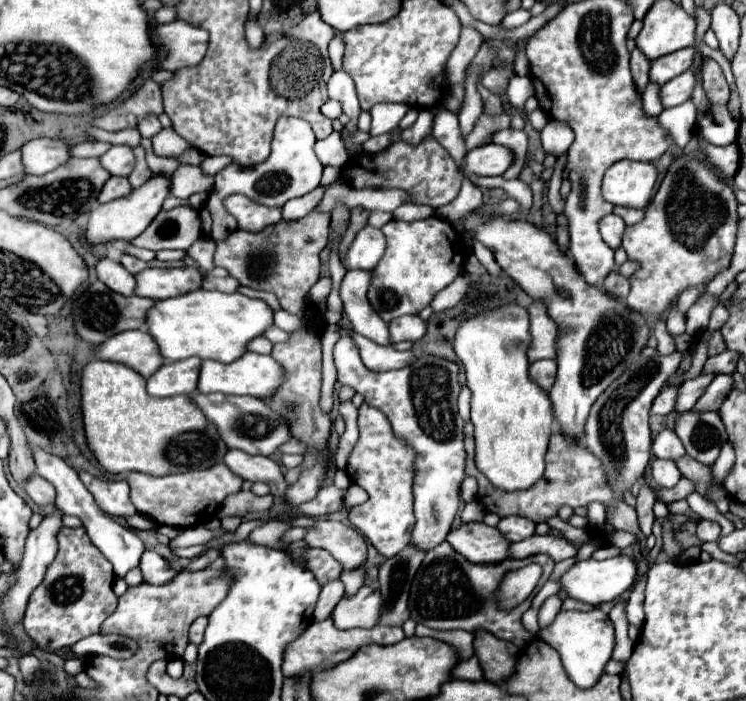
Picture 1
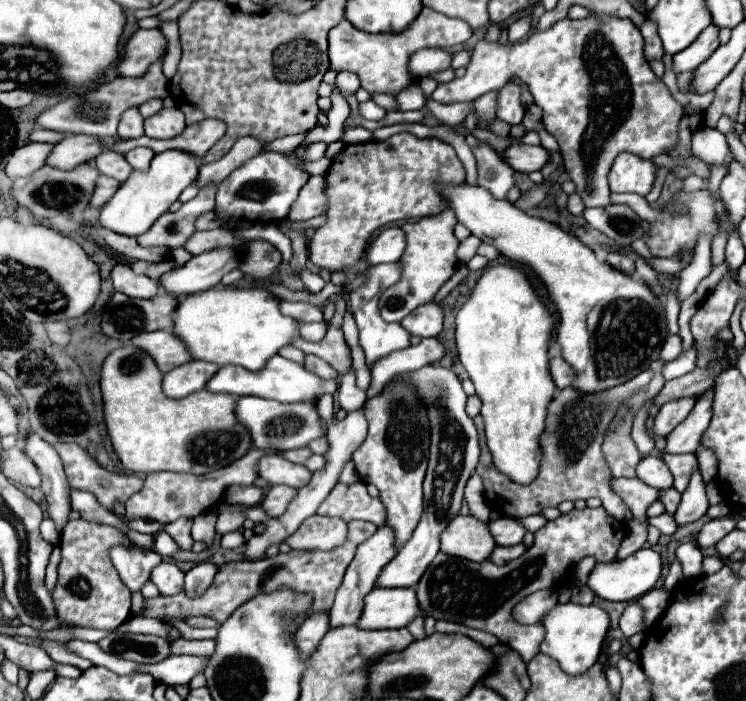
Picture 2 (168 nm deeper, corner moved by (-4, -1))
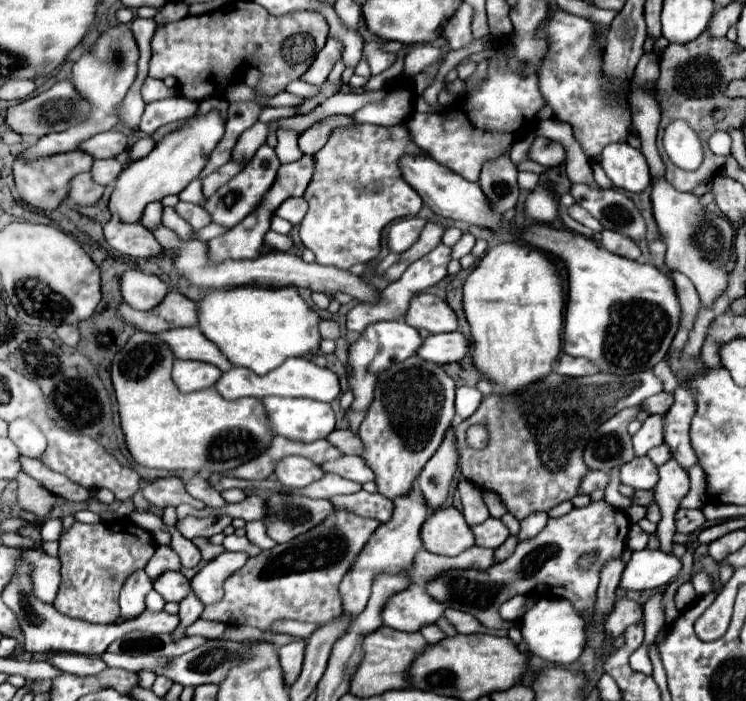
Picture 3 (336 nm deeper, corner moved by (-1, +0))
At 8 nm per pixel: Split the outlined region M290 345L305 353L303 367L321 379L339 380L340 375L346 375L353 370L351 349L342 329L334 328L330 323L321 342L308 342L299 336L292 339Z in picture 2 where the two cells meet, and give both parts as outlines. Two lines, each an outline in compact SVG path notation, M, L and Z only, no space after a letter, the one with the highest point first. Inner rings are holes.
M328 323L326 336L321 342L313 343L301 338L301 336L292 339L290 343L295 348L300 348L306 354L312 354L325 360L338 372L338 375L346 375L352 372L352 354L342 329L334 328L334 325Z
M306 354L305 360L302 363L303 367L306 368L312 374L316 374L324 380L339 380L338 372L332 368L328 362L312 354Z

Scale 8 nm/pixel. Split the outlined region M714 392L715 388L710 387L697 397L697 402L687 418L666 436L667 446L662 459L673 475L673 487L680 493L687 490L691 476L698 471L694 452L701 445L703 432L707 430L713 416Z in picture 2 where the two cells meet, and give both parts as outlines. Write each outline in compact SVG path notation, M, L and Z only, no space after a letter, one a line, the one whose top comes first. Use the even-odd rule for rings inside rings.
M710 387L697 397L697 402L687 418L666 436L665 453L685 454L697 450L702 443L703 432L707 430L713 416L714 392L715 388Z
M664 453L662 454L662 459L666 466L668 466L671 475L673 475L673 487L680 493L685 492L691 476L693 476L694 472L698 471L698 463L695 454Z

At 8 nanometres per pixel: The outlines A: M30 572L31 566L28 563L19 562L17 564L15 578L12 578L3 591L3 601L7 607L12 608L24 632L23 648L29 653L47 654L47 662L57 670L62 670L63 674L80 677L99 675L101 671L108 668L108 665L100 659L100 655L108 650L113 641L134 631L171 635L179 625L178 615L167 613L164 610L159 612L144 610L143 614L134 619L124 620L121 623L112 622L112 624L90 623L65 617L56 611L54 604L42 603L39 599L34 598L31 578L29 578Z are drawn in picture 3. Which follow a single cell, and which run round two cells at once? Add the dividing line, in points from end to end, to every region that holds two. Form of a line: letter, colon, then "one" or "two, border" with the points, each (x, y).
A: two, border (47, 654), (50, 651), (64, 651), (99, 656)

